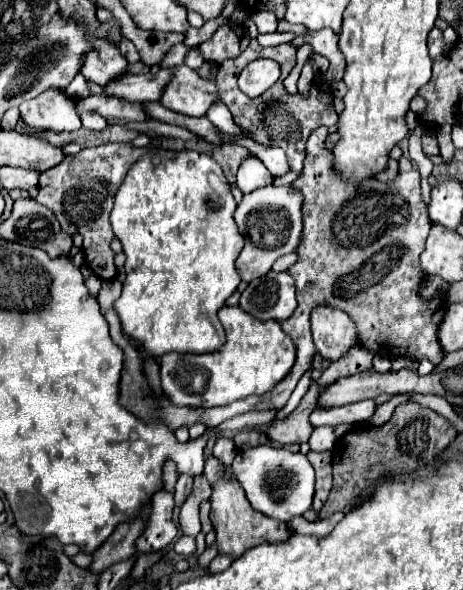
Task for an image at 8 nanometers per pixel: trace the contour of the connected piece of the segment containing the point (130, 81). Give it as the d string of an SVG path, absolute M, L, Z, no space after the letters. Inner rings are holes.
M160 70L156 76L126 74L120 76L116 82L110 80L110 84L102 88L102 94L122 96L122 100L130 100L130 102L152 102L152 100L160 100L160 94L168 82L170 82L170 70Z

